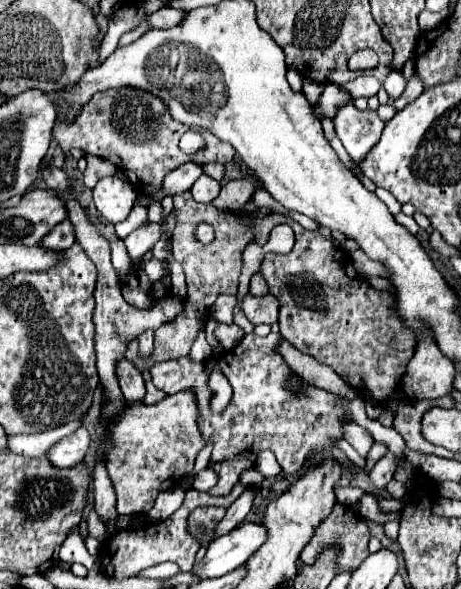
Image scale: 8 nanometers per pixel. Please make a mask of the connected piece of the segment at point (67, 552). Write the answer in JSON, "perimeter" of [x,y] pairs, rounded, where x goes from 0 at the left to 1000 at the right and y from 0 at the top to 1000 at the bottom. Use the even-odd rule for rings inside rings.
{"perimeter":[[[158,898],[141,922],[132,925],[128,934],[128,949],[145,952],[145,956],[180,956],[189,968],[217,966],[217,946],[210,942],[193,942],[189,929],[184,929],[184,912],[176,908],[176,898]],[[206,956],[206,963],[200,963]]]}

